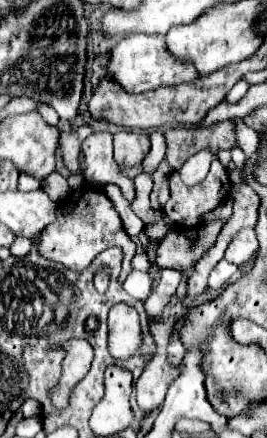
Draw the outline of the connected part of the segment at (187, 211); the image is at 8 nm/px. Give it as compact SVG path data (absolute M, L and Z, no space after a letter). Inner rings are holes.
M214 158L208 176L194 186L182 184L176 172L170 174L170 200L162 212L178 226L198 226L202 222L202 214L214 210L226 198L228 190L228 172L218 158Z

